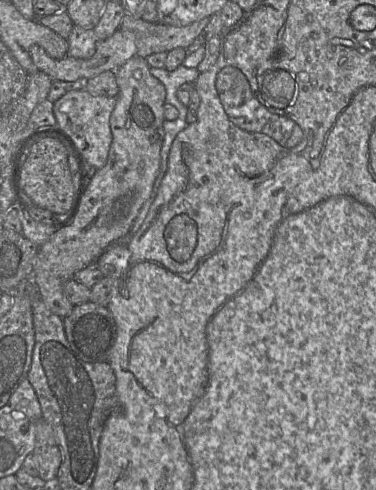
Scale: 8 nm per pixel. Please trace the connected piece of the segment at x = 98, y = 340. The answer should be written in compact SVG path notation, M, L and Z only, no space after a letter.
M92 301L75 305L63 322L69 345L79 359L92 364L109 363L116 324L108 306Z

